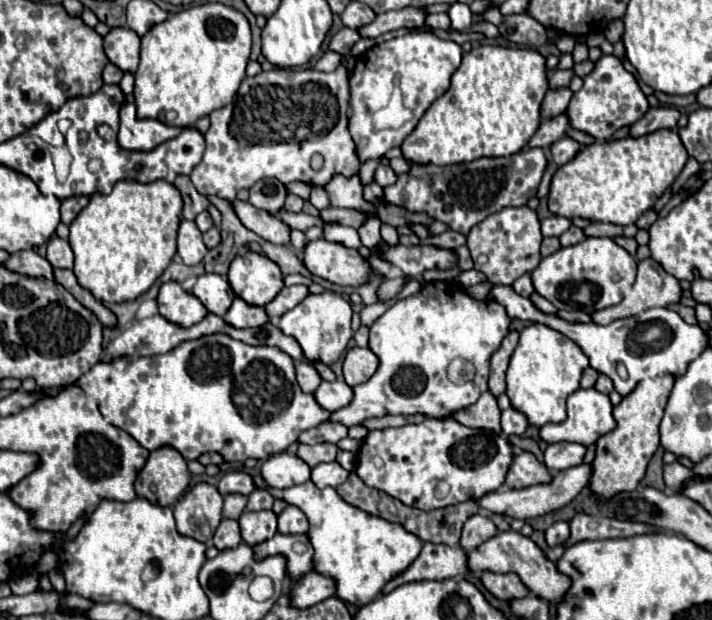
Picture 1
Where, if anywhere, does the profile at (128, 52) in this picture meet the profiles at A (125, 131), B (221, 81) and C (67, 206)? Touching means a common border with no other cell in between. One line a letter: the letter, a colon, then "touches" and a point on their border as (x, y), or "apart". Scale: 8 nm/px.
A: apart
B: touches (139, 55)
C: apart

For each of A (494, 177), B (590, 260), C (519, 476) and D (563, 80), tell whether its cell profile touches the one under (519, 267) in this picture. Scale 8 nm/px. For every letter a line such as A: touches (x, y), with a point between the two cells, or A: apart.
A: touches (492, 214)
B: touches (536, 265)
C: apart
D: apart

